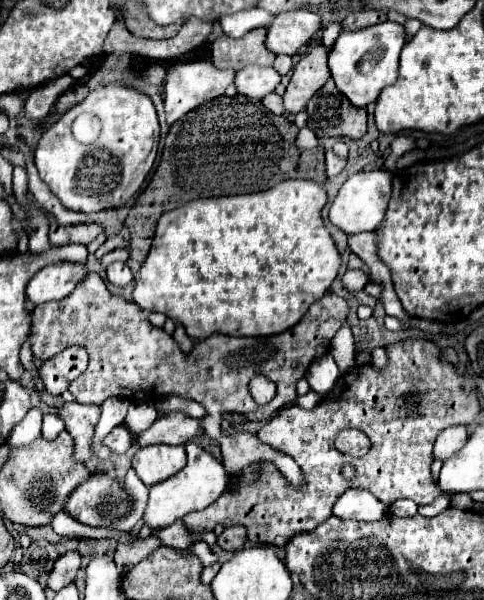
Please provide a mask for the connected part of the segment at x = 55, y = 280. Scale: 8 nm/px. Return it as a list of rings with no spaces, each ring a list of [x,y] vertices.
[[[55,263],[47,265],[33,275],[27,285],[27,299],[37,303],[61,301],[87,277],[87,267],[83,263]]]

